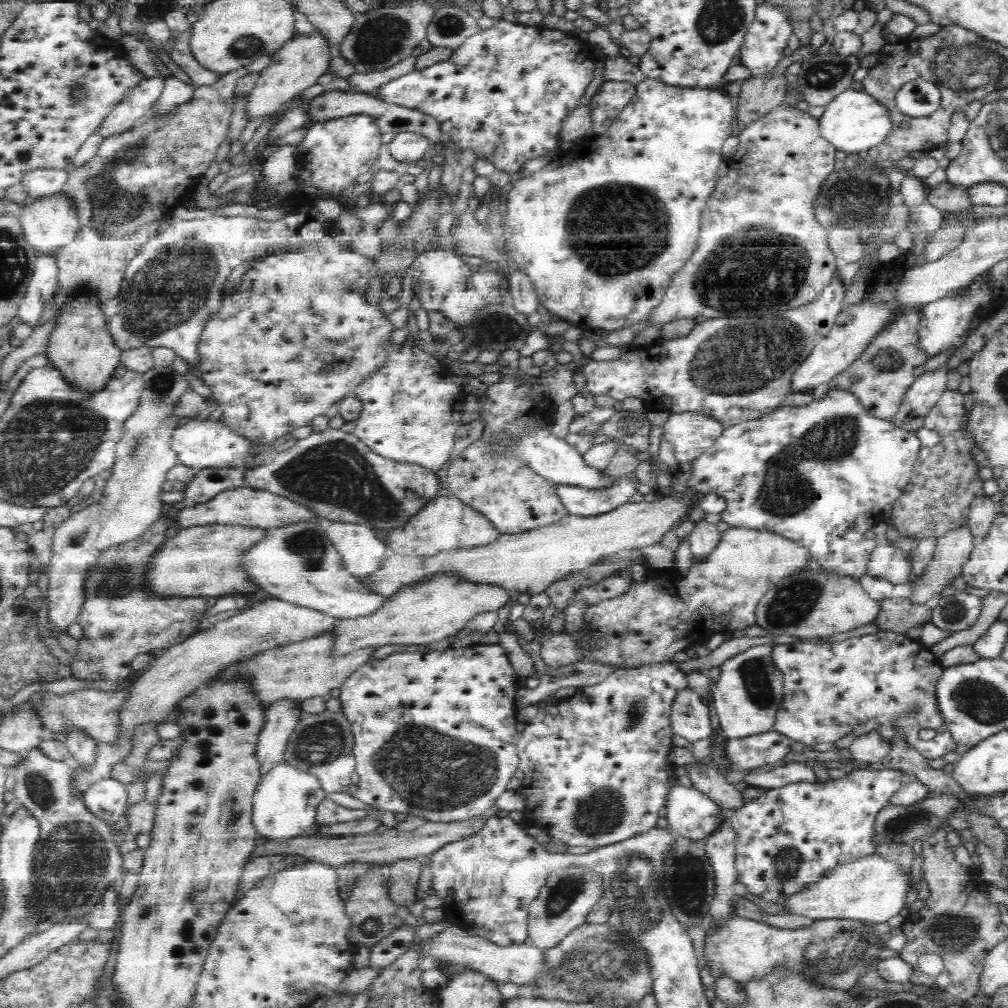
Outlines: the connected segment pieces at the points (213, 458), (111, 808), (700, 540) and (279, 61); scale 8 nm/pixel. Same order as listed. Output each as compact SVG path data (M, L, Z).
M190 421L175 427L170 438L170 448L176 453L179 463L198 469L238 467L244 463L243 458L253 453L253 447L246 439L230 433L230 429L218 421Z
M107 778L92 785L83 795L82 803L96 819L109 825L117 824L125 816L130 804L129 794L122 783Z
M705 520L695 523L695 527L686 539L692 553L692 566L707 561L718 546L721 536L722 533L715 524L707 523Z
M311 33L309 37L294 37L275 51L272 62L259 74L253 89L244 97L242 115L246 117L246 122L272 117L284 104L316 84L318 78L328 70L330 54L332 47L316 33Z

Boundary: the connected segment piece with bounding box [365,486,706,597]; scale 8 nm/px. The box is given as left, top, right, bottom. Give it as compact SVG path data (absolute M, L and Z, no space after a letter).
M686 486L680 496L658 495L652 502L626 502L612 512L591 516L568 515L560 522L520 534L500 535L494 542L471 549L453 550L434 556L415 557L392 554L383 562L381 569L374 573L366 584L376 592L390 597L400 586L416 582L422 576L436 570L455 570L472 582L498 584L520 594L537 595L557 580L571 572L582 570L596 562L600 556L628 548L640 549L652 544L661 544L662 537L687 519L694 504L705 496L703 490Z

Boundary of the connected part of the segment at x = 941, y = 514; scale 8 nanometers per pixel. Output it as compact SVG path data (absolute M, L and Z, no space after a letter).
M946 388L924 416L925 427L940 432L943 439L936 446L921 447L910 480L906 482L902 494L889 506L890 523L902 534L916 538L941 537L969 520L972 500L983 493L983 480L977 472L980 468L976 463L979 454L975 442L967 430L961 429L963 400L962 392Z

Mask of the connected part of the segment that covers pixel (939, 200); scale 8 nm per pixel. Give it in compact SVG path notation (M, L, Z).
M945 182L927 193L927 202L943 215L964 212L973 206L966 186L954 186Z

